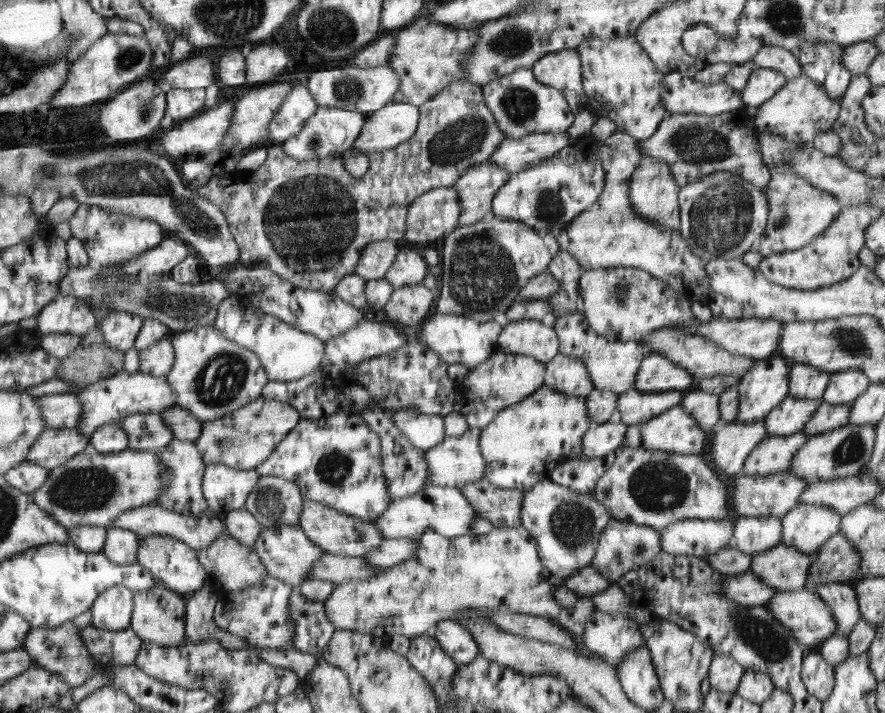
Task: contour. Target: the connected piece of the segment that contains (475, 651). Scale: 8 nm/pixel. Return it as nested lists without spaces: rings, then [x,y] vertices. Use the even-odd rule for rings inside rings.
[[[441,621],[432,633],[457,665],[470,664],[476,656],[481,656],[474,635],[458,622]]]

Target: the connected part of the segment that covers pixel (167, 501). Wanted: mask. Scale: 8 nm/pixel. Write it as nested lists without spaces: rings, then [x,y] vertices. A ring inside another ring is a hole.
[[[174,438],[164,447],[164,450],[156,453],[156,456],[158,456],[160,464],[172,472],[172,475],[166,479],[168,482],[166,489],[162,487],[162,493],[156,499],[156,505],[162,506],[166,510],[172,510],[172,512],[178,512],[178,514],[184,514],[184,516],[202,516],[204,512],[212,514],[212,516],[218,515],[208,508],[208,500],[204,497],[203,479],[206,473],[206,463],[194,441]]]

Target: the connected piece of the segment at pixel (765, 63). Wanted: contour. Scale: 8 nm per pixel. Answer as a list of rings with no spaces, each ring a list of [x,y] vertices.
[[[764,46],[753,57],[752,62],[755,67],[778,70],[788,80],[804,74],[798,56],[792,55],[790,51],[783,50],[781,47]]]

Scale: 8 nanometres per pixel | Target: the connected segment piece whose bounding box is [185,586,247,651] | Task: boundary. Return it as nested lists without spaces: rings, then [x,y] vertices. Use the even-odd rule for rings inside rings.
[[[206,586],[185,597],[186,641],[198,643],[202,640],[215,639],[221,646],[233,651],[246,648],[246,643],[240,637],[235,637],[214,623],[213,612],[216,604],[218,597]]]

